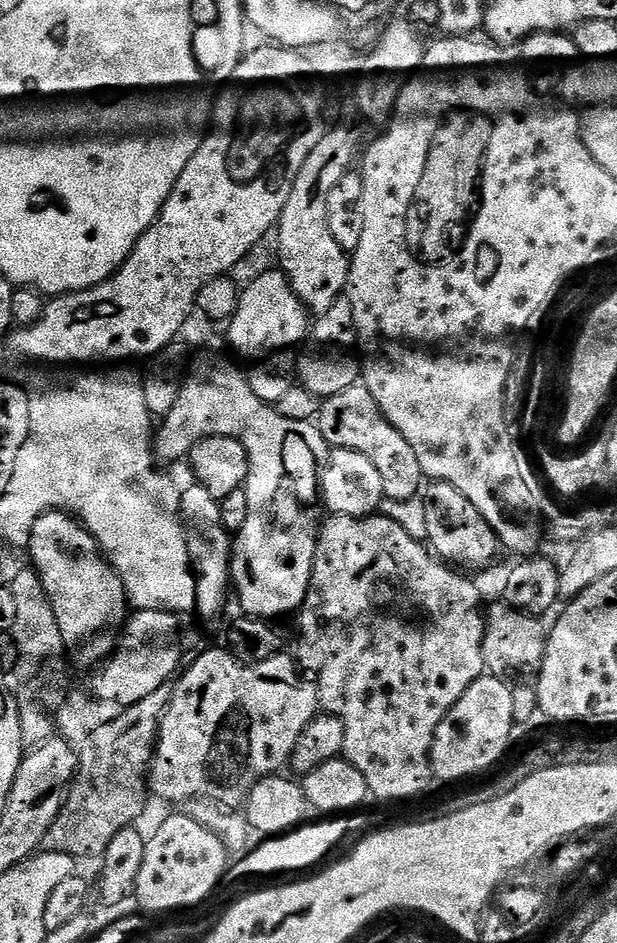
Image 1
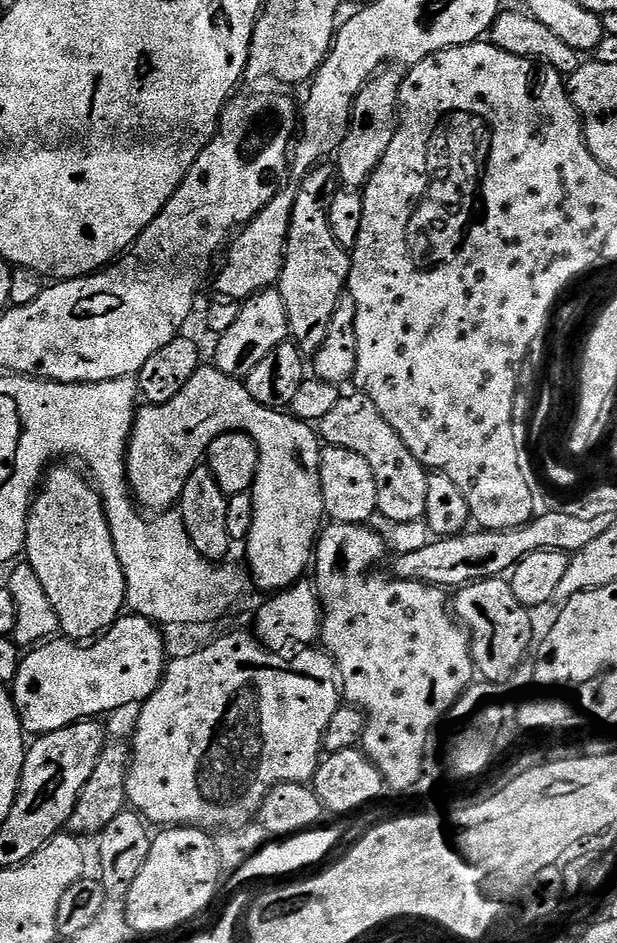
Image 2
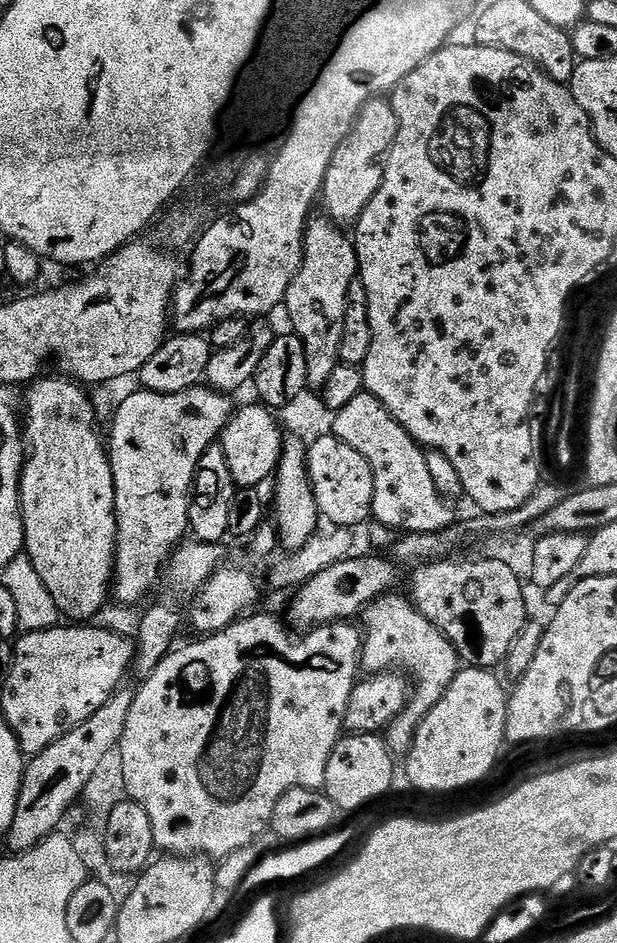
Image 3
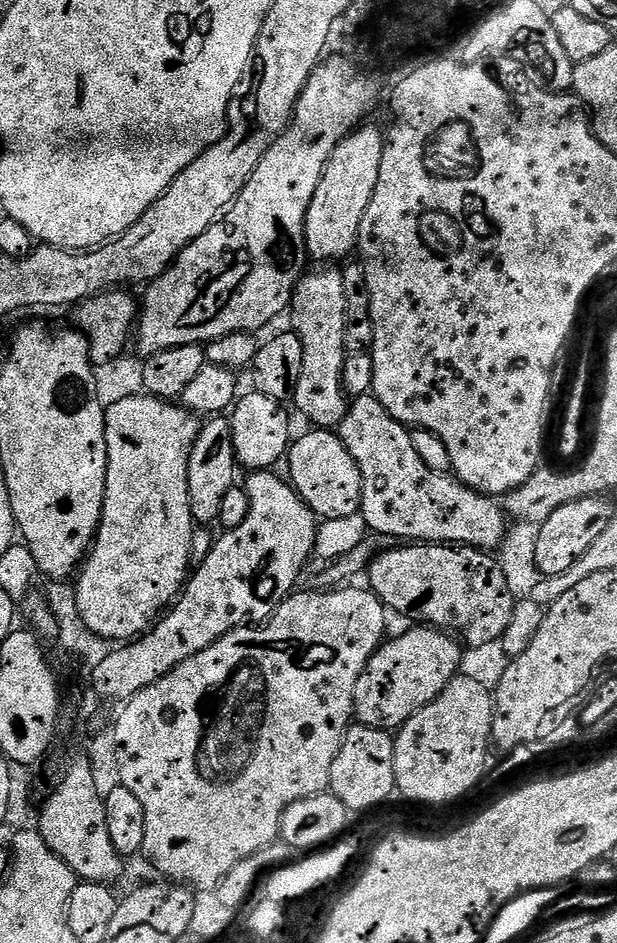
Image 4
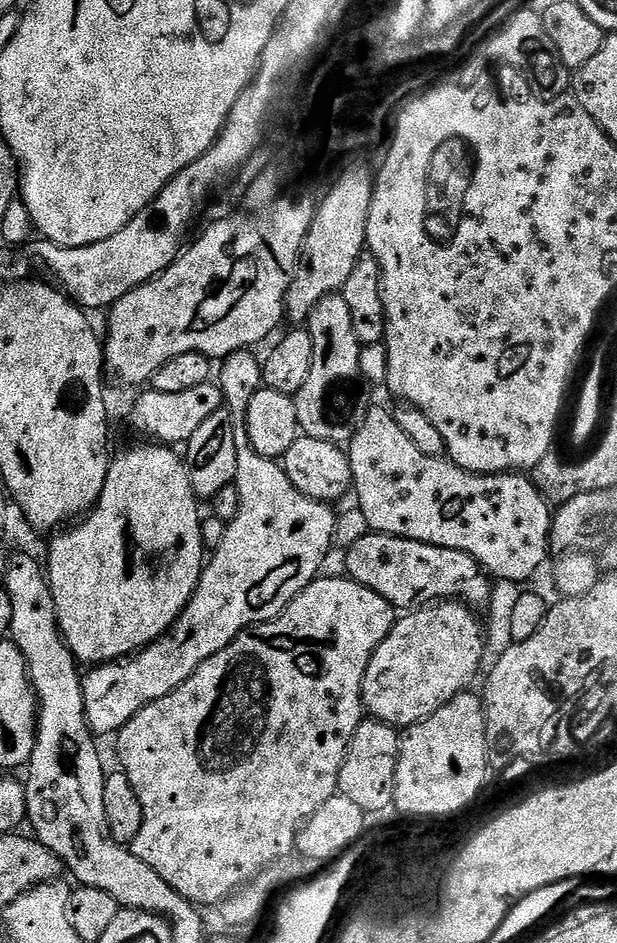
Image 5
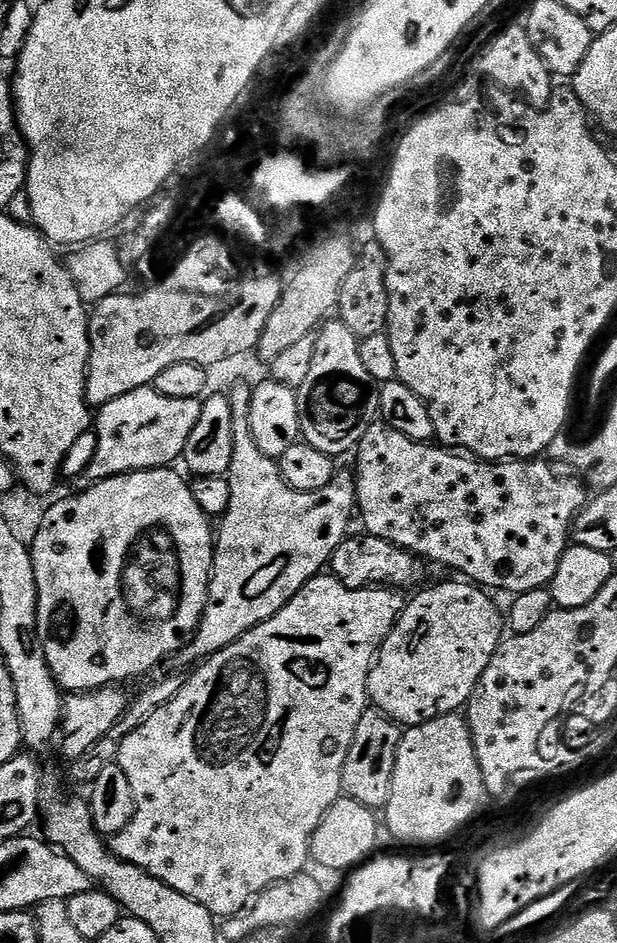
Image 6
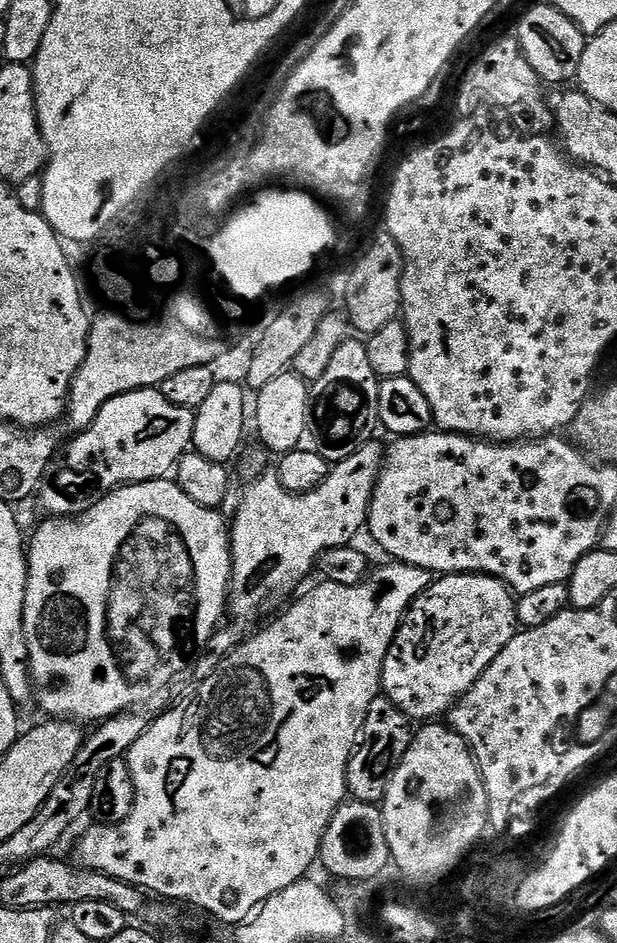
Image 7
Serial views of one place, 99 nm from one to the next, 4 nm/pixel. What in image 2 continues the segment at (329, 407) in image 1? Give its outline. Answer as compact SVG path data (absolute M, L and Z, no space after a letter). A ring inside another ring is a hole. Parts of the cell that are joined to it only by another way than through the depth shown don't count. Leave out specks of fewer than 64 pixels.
M363 394L357 396L341 395L338 406L326 414L326 418L318 421L318 432L333 448L354 450L370 462L370 470L374 470L374 478L378 486L377 513L396 524L412 524L424 520L426 510L426 494L428 490L429 469L410 454L410 450L402 442L402 438L382 418L378 406L370 397Z

